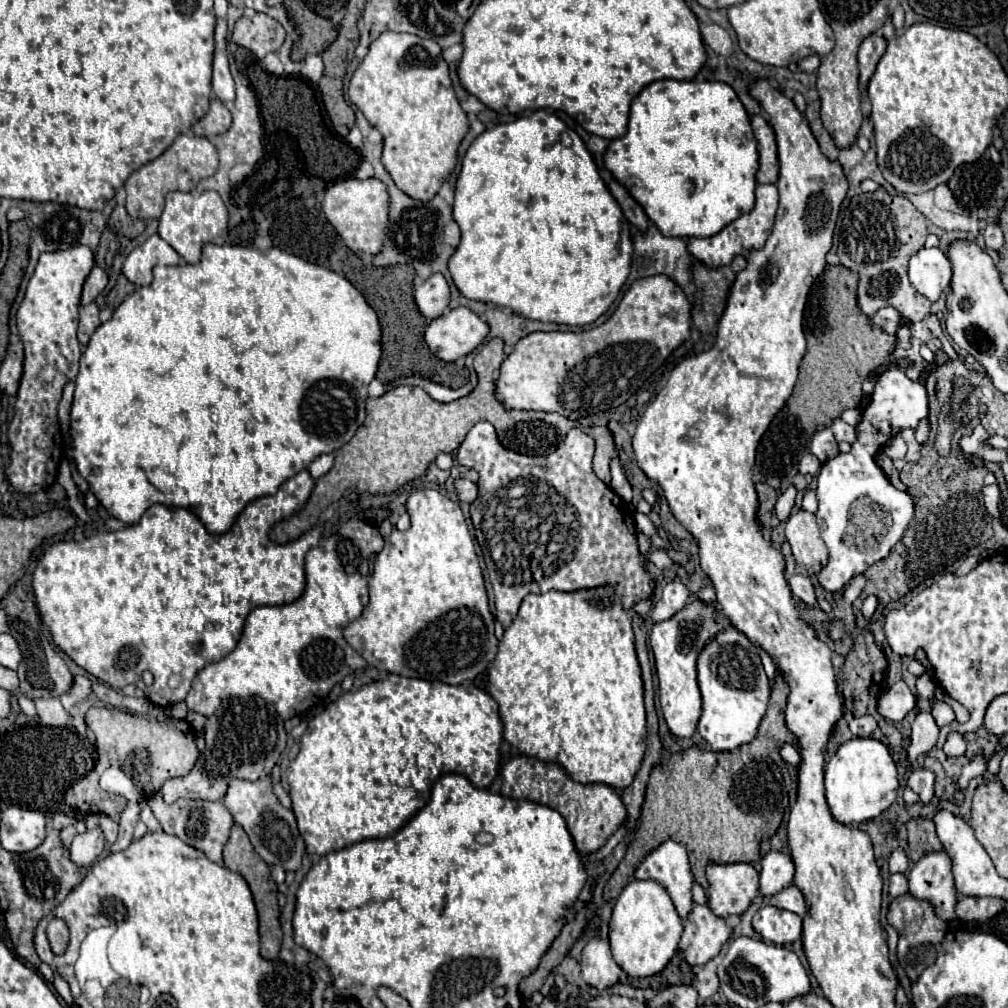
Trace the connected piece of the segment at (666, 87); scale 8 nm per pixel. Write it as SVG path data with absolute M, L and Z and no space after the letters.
M664 79L664 81L654 81L648 87L644 87L636 95L636 99L632 101L632 105L630 105L630 123L628 123L626 135L620 137L620 139L610 141L610 149L606 149L606 153L604 153L604 167L642 205L642 209L650 217L650 221L662 233L666 233L670 237L712 237L722 227L726 227L730 221L734 221L742 213L748 213L754 207L754 187L756 187L754 173L758 171L758 151L756 151L756 145L754 145L754 135L750 133L748 113L742 107L742 103L738 101L734 89L730 85L726 85L726 83L718 83L718 81L674 81L674 79Z

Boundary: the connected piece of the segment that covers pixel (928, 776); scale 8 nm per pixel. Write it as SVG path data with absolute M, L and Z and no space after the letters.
M916 769L908 781L906 781L906 787L916 791L920 795L920 801L924 805L930 805L932 803L932 797L934 797L934 783L936 783L936 775L928 769Z

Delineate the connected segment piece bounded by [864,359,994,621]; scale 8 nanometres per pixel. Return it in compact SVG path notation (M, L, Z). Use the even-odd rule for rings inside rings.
M950 359L950 361L948 361L948 363L944 363L944 365L940 365L940 367L936 367L936 369L934 369L934 371L932 371L932 373L930 373L930 375L928 375L928 379L926 379L926 387L928 387L928 397L930 397L930 405L929 405L929 416L928 416L928 419L929 419L929 423L930 423L930 435L929 435L929 438L928 438L928 440L927 440L927 441L926 441L926 443L925 443L925 444L923 444L923 445L922 445L922 446L923 446L923 447L922 447L922 451L921 451L921 457L920 457L920 459L918 459L918 461L914 461L914 463L906 463L906 465L904 465L904 469L902 469L902 471L900 471L900 479L902 479L902 483L904 483L904 485L906 485L906 487L908 487L908 493L910 493L910 495L912 495L912 499L914 499L914 503L916 503L916 513L914 513L914 519L912 519L912 523L910 523L910 525L908 525L908 529L906 529L906 533L904 533L904 537L902 537L902 539L900 539L900 541L898 541L898 543L896 543L896 545L894 545L894 549L892 549L892 551L890 551L890 555L888 555L888 557L886 557L886 559L882 559L882 561L878 561L878 563L876 563L876 565L872 565L872 567L870 567L870 569L868 569L868 571L866 571L866 587L864 587L864 595L870 595L870 593L874 593L874 595L876 595L876 597L878 597L878 599L880 599L880 603L879 603L879 605L878 605L878 608L877 608L877 610L876 610L876 612L875 612L875 621L877 621L877 620L880 620L880 619L881 619L881 618L883 618L883 616L882 616L882 609L884 609L884 607L886 607L886 605L888 605L888 603L894 603L894 601L898 601L898 599L900 599L900 597L904 597L904 595L906 595L906 593L908 593L908 591L910 591L910 589L914 589L914 587L916 587L916 585L920 585L920 583L922 583L922 581L926 581L926 579L930 579L930 577L934 577L934 575L938 575L938 573L942 573L942 571L946 571L946 569L948 569L948 567L952 567L952 565L954 565L954 563L956 563L956 561L960 561L960 559L962 559L962 557L964 557L964 555L966 555L966 553L968 553L968 551L970 551L970 549L972 549L972 547L978 547L978 545L984 545L984 543L986 543L986 541L988 541L988 539L990 539L990 537L992 537L992 533L994 533L994 531L992 531L992 517L990 517L990 515L988 515L988 511L986 511L986 507L984 507L984 501L982 501L982 487L984 487L984 477L986 477L986 473L988 473L988 471L986 471L986 467L982 467L982 465L980 465L980 467L966 467L966 471L962 471L962 469L960 469L960 468L961 468L961 461L960 461L960 457L961 457L961 454L960 454L960 452L959 452L959 448L960 448L960 447L959 447L959 443L960 443L960 440L961 440L961 438L962 438L962 436L963 436L963 435L964 435L964 434L967 434L967 433L968 433L968 432L969 432L969 430L968 430L968 428L967 428L967 427L966 427L966 426L958 426L958 428L957 428L957 429L956 429L956 432L955 432L955 433L954 433L954 437L953 437L953 446L952 446L952 450L951 450L951 454L950 454L950 456L949 456L949 457L948 457L948 453L950 453L950 441L952 441L952 433L950 433L950 431L948 431L948 425L946 425L946 423L944 423L944 419L938 419L938 414L939 414L939 413L940 413L940 411L941 411L941 409L942 409L942 407L944 407L944 405L946 405L946 403L950 403L950 399L952 399L952 381L954 381L954 377L960 377L960 375L962 375L962 377L966 377L966 375L968 375L968 371L966 371L966 367L964 367L964 365L962 365L962 363L960 363L960 361L958 361L958 359ZM942 457L948 457L948 458L947 458L947 459L946 459L946 462L947 462L947 464L948 464L948 465L949 465L949 466L951 466L951 467L953 467L953 469L954 469L954 471L956 471L956 473L954 473L954 475L952 475L952 479L942 479L942 475L940 475L940 469L942 469L942 465L944 465L944 460L945 460L945 459L944 459L944 458L942 458Z

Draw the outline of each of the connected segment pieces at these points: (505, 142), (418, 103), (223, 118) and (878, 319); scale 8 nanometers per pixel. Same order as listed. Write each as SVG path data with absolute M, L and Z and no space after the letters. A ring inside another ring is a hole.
M544 109L534 111L528 117L518 117L516 121L496 125L490 131L484 131L478 135L472 145L468 147L464 161L462 161L462 171L456 179L456 193L454 193L454 205L452 205L452 215L454 221L458 223L462 231L460 245L456 247L454 255L448 261L450 275L460 289L460 293L468 299L482 301L482 303L494 303L498 307L506 307L512 313L526 317L526 319L536 319L536 321L550 321L550 323L562 323L570 327L578 325L590 325L594 323L602 313L608 311L608 307L616 301L628 273L630 273L630 257L632 257L632 239L630 239L630 229L628 221L622 215L618 203L610 195L608 187L600 179L600 173L582 143L582 139L568 129L554 113L548 113Z
M384 31L378 39L370 43L368 55L354 71L348 85L348 97L364 113L366 121L382 133L382 165L394 179L396 187L412 199L430 201L438 193L442 183L448 179L448 175L454 171L458 145L468 133L468 119L456 99L440 45L414 37L412 33Z
M212 99L208 113L196 125L192 125L192 133L202 137L218 135L218 133L224 133L230 127L230 123L232 123L232 117L228 107L220 99Z
M882 307L874 317L872 317L872 323L878 325L882 331L894 335L898 331L898 327L906 325L906 317L896 309L896 307Z

